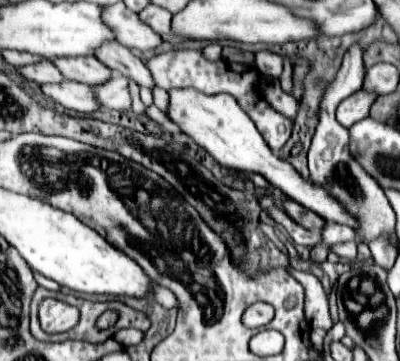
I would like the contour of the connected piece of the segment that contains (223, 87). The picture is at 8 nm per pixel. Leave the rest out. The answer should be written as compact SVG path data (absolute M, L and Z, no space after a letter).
M170 50L164 54L156 54L146 62L156 86L170 90L170 88L196 88L204 94L216 94L216 92L228 92L232 94L238 104L242 106L242 110L246 110L246 114L254 120L258 132L264 136L266 144L270 146L270 150L274 154L280 152L280 148L288 142L290 134L292 134L292 126L294 122L290 118L286 118L284 114L280 114L278 110L274 110L266 98L262 96L260 90L260 80L262 76L258 74L256 68L248 66L248 64L226 64L224 60L218 62L210 62L204 58L202 50Z

